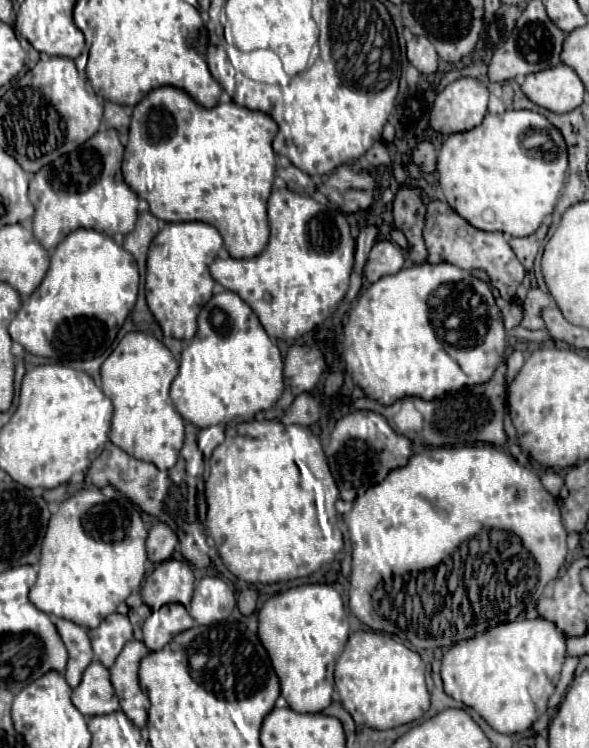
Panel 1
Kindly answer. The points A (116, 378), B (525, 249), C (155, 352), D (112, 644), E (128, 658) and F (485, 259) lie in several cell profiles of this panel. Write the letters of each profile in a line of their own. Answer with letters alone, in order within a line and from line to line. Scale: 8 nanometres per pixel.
A C
B
D
E
F

